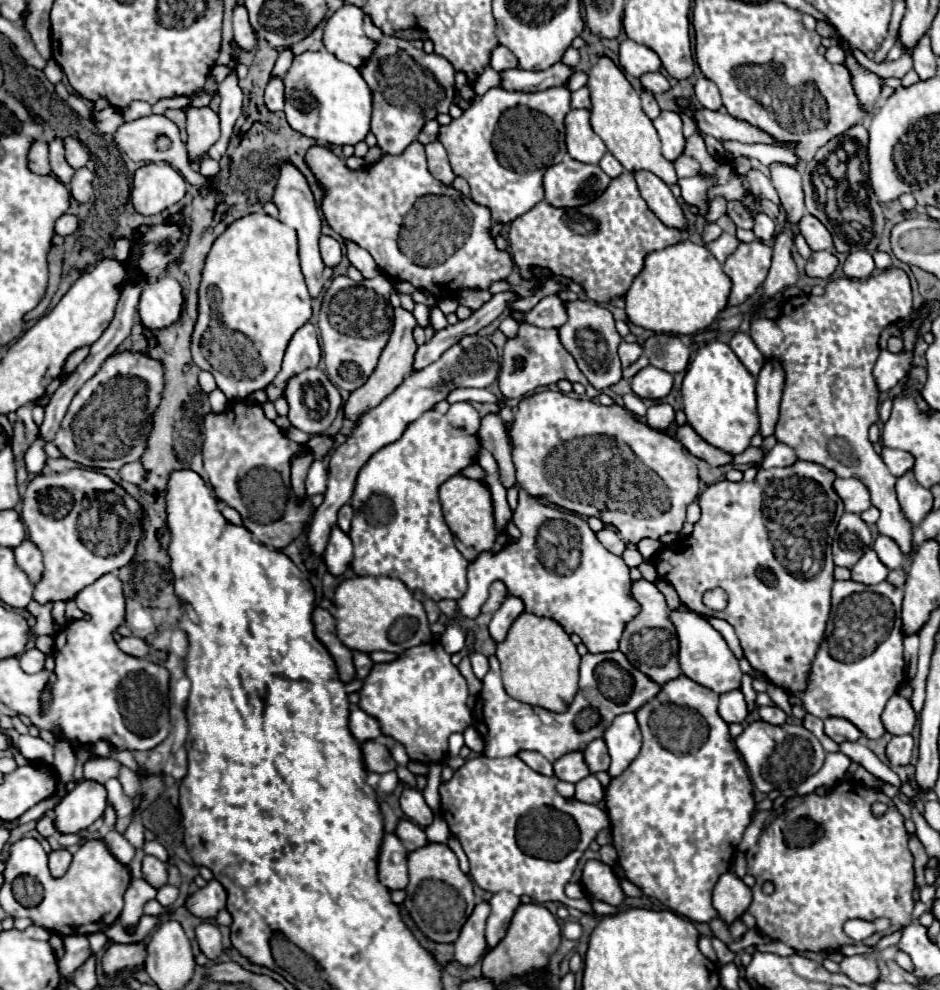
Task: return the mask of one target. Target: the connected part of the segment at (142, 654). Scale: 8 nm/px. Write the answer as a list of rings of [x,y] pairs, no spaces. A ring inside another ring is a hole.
[[[128,636],[128,638],[120,638],[118,642],[118,648],[130,656],[136,656],[136,658],[146,658],[148,654],[148,646],[144,644],[144,640],[140,638],[134,638],[134,636]]]

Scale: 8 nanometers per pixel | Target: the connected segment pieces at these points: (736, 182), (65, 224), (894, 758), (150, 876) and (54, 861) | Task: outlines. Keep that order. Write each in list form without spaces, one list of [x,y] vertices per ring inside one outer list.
[[[734,176],[730,182],[726,182],[722,186],[710,184],[708,186],[708,202],[712,202],[718,196],[722,196],[724,200],[742,200],[748,192],[750,192],[750,186],[748,186],[746,176]]]
[[[64,214],[56,222],[56,234],[58,236],[70,236],[70,234],[76,232],[76,228],[78,228],[78,218],[70,216],[70,214]]]
[[[894,736],[886,748],[892,764],[908,764],[914,748],[912,736]]]
[[[144,856],[144,860],[142,860],[142,874],[144,874],[144,880],[148,884],[152,884],[154,888],[164,886],[166,880],[168,880],[166,864],[160,862],[156,856]]]
[[[66,848],[50,852],[50,872],[52,872],[52,876],[62,876],[68,870],[70,862],[72,862],[72,854]]]

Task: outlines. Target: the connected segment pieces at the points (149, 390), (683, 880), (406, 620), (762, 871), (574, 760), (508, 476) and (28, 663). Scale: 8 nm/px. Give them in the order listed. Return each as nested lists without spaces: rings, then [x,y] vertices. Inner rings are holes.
[[[122,352],[110,356],[102,368],[76,392],[72,398],[72,404],[54,436],[56,448],[62,452],[64,458],[78,462],[88,468],[122,468],[128,462],[140,460],[144,448],[146,448],[146,438],[150,434],[150,418],[156,406],[160,404],[162,398],[162,388],[164,388],[164,368],[158,360],[152,360],[142,354],[132,354],[132,352]]]
[[[682,674],[676,680],[662,684],[660,692],[636,712],[636,718],[644,734],[642,750],[620,776],[612,778],[606,794],[608,818],[612,824],[612,844],[618,852],[618,864],[626,872],[626,878],[636,884],[642,894],[658,898],[670,910],[688,920],[710,922],[718,916],[712,906],[712,890],[718,878],[730,870],[736,846],[740,844],[756,806],[752,782],[728,734],[728,724],[718,714],[718,694],[696,684],[688,676]],[[710,738],[712,752],[696,754],[698,748]]]
[[[356,576],[344,580],[334,594],[334,618],[336,634],[342,644],[366,654],[374,650],[400,654],[416,644],[432,640],[424,606],[414,598],[404,582],[388,576]]]
[[[842,782],[838,788],[842,794],[834,794],[836,788],[828,792],[828,808],[824,814],[820,808],[816,818],[814,814],[802,816],[800,812],[800,820],[796,822],[776,820],[764,828],[758,852],[750,866],[756,886],[752,888],[754,900],[748,912],[756,918],[756,928],[772,940],[780,940],[800,952],[820,952],[844,944],[856,944],[842,930],[844,922],[850,918],[890,920],[886,932],[878,932],[862,942],[868,946],[874,946],[882,936],[912,922],[914,858],[908,848],[908,832],[902,812],[882,790],[870,790],[862,784],[850,782]],[[872,802],[888,804],[888,812],[882,818],[874,818],[870,812]],[[784,840],[792,846],[810,846],[792,848],[784,844]],[[766,880],[776,886],[776,892],[770,896],[762,892]]]
[[[568,752],[554,762],[554,776],[558,780],[576,784],[588,774],[590,774],[588,764],[584,764],[584,754],[582,752]]]
[[[488,414],[486,418],[482,418],[482,426],[478,432],[480,444],[490,450],[498,462],[500,468],[500,482],[508,488],[514,486],[514,464],[512,464],[512,456],[510,456],[510,444],[508,444],[508,436],[504,430],[504,422],[498,414]]]
[[[32,646],[26,652],[22,652],[18,660],[20,660],[20,666],[24,672],[34,674],[34,672],[40,672],[44,668],[44,658],[46,658],[46,654],[42,654],[38,648]]]

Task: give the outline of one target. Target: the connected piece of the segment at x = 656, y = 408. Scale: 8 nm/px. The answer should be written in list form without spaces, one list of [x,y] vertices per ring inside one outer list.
[[[654,404],[648,408],[646,422],[650,428],[666,432],[668,426],[672,424],[672,420],[674,420],[674,408],[670,404]]]

